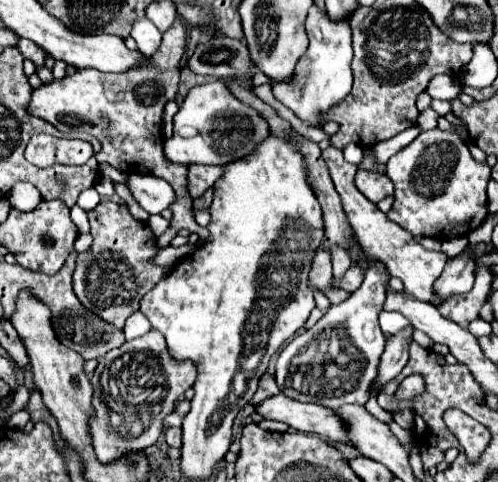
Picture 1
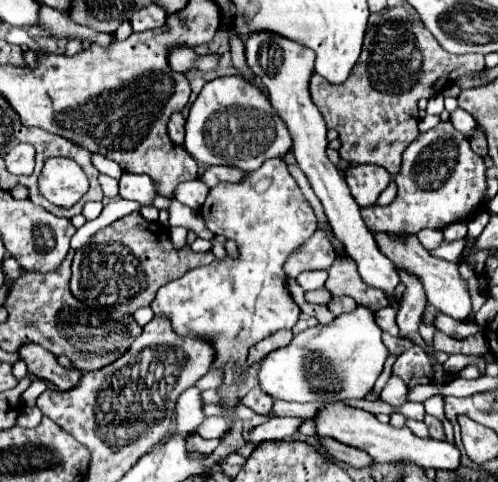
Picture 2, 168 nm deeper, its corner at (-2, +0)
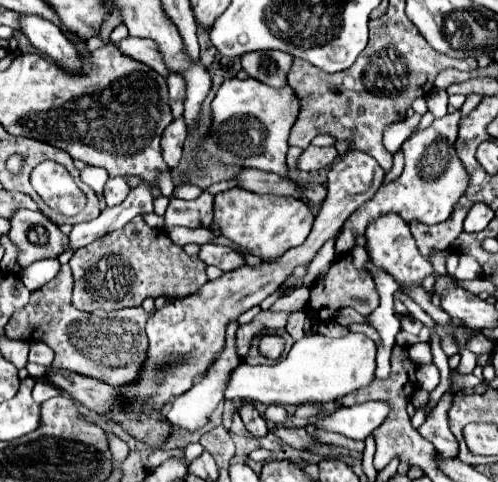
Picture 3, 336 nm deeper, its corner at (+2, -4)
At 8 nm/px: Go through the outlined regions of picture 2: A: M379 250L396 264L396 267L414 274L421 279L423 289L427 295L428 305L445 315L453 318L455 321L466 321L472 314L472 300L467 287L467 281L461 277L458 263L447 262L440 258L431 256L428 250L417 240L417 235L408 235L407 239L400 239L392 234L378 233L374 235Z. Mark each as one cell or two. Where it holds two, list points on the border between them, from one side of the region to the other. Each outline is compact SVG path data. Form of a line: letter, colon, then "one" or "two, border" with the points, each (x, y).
A: one

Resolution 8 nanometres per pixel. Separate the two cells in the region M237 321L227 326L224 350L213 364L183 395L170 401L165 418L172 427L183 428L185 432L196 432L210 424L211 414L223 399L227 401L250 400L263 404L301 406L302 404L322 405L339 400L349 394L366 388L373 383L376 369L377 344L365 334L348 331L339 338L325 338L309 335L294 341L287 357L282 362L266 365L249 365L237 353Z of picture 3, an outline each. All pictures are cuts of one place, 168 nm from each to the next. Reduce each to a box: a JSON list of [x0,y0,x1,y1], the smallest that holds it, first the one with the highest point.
[[164,321,242,432],[224,331,377,406]]

